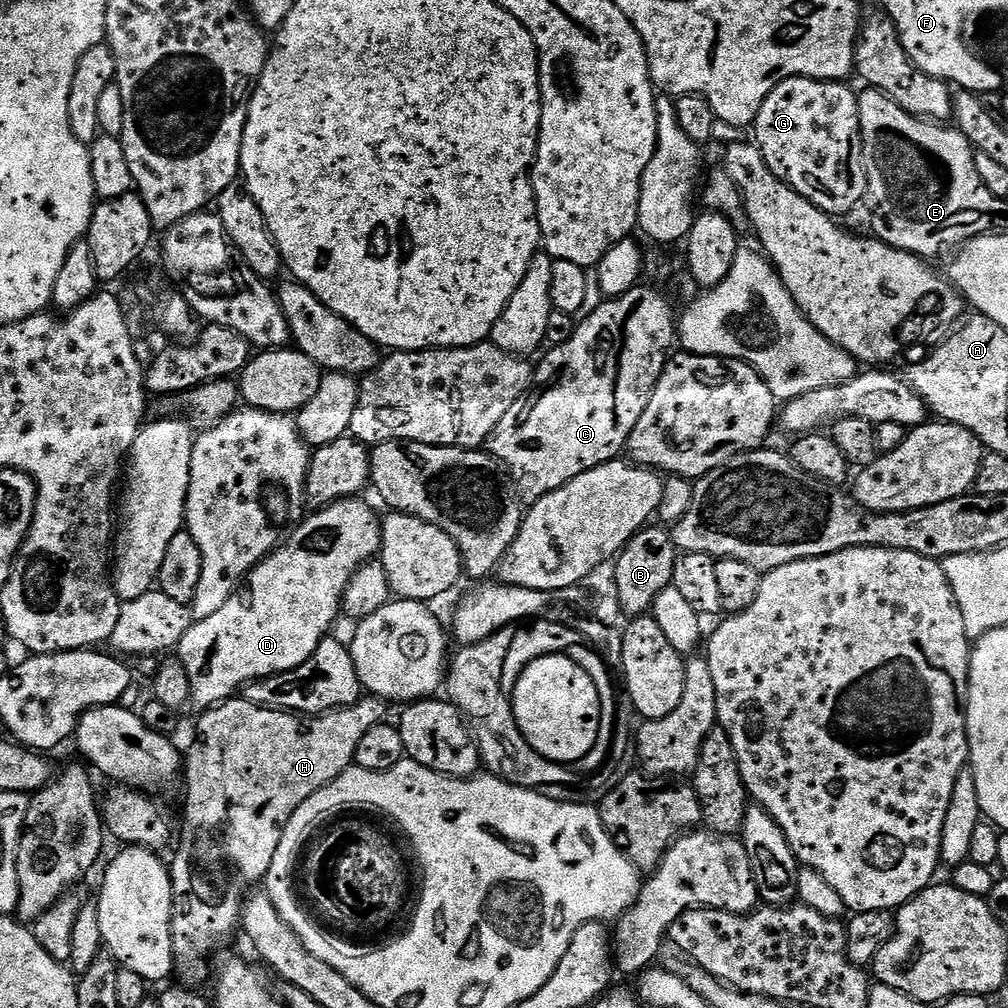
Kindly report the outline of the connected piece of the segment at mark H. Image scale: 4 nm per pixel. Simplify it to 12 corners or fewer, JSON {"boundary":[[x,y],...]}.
{"boundary":[[242,696],[182,760],[170,860],[184,986],[242,924],[306,798],[389,705],[305,716]]}

